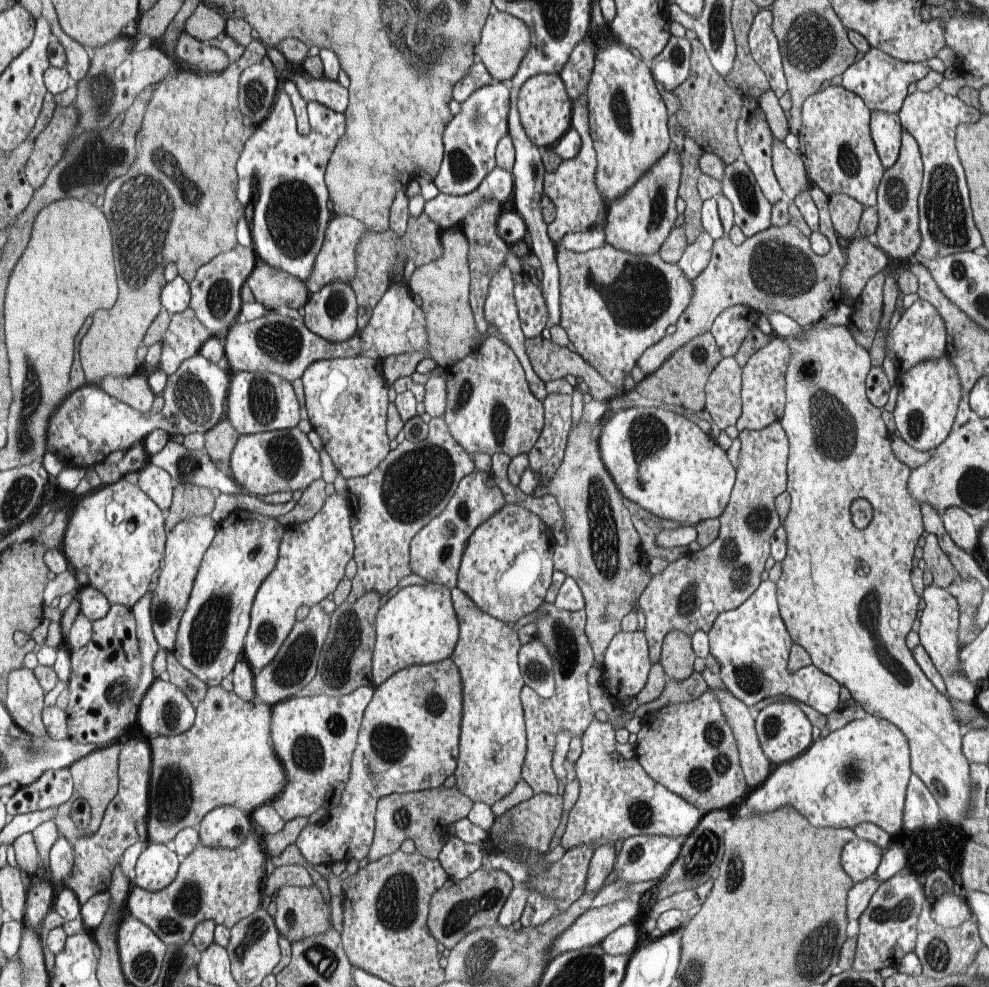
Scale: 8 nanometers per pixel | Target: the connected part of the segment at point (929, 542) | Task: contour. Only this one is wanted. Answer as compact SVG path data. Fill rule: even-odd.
M928 533L926 536L923 559L926 562L925 568L932 572L934 585L947 589L949 584L956 579L954 566L946 552L940 548L935 534Z

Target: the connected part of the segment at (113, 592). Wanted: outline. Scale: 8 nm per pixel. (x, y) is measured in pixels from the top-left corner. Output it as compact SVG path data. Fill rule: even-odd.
M120 478L114 484L101 485L96 492L88 494L79 502L75 501L70 511L70 520L66 526L62 551L66 560L74 566L76 573L80 568L85 569L89 576L89 585L99 589L107 596L111 604L124 605L131 608L148 592L148 584L152 576L160 570L160 560L164 556L164 516L162 509L138 484L131 484Z

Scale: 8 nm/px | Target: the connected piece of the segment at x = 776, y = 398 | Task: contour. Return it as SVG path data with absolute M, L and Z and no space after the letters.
M772 336L770 342L753 354L742 368L742 412L736 428L742 431L762 430L783 419L787 406L787 372L793 355L784 337Z

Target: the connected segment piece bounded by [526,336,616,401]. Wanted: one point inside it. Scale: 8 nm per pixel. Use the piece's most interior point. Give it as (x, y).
(551, 361)

